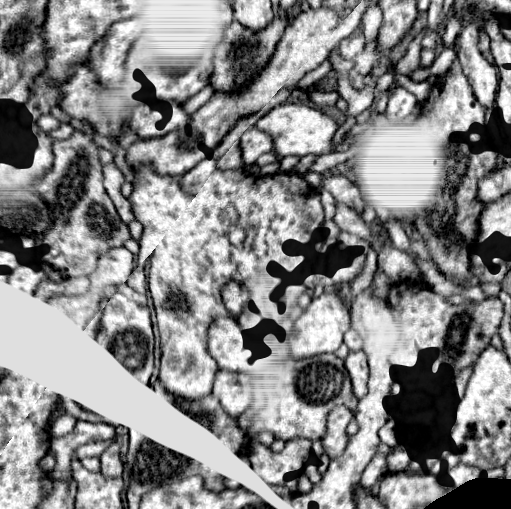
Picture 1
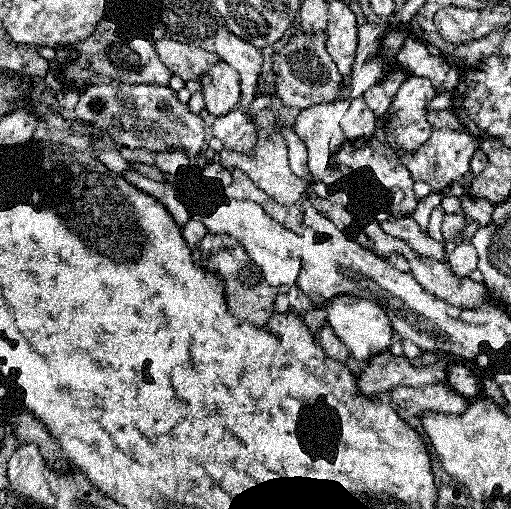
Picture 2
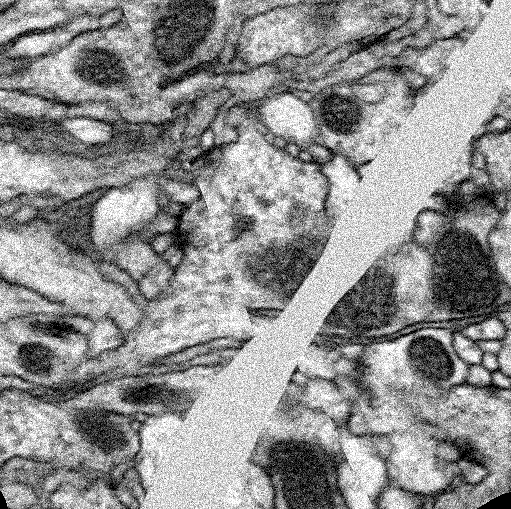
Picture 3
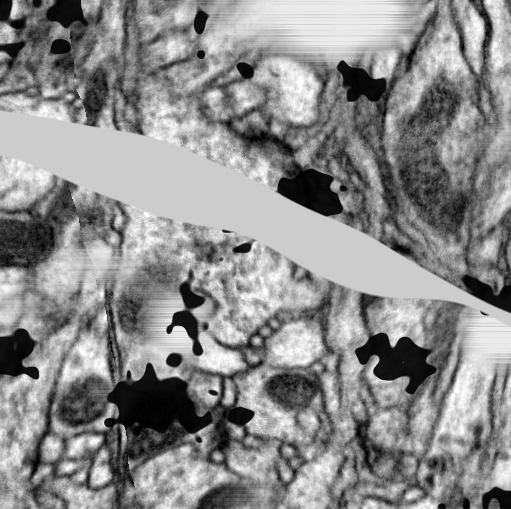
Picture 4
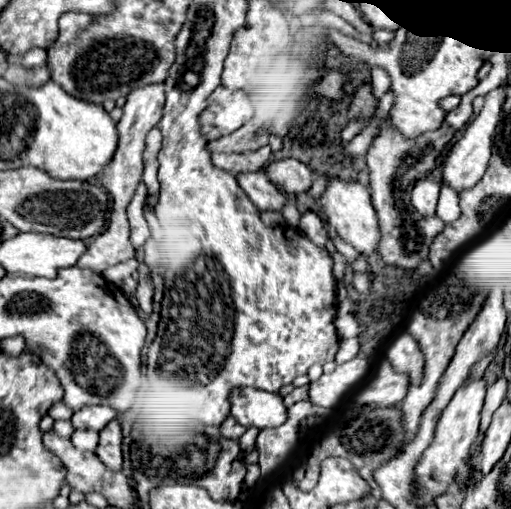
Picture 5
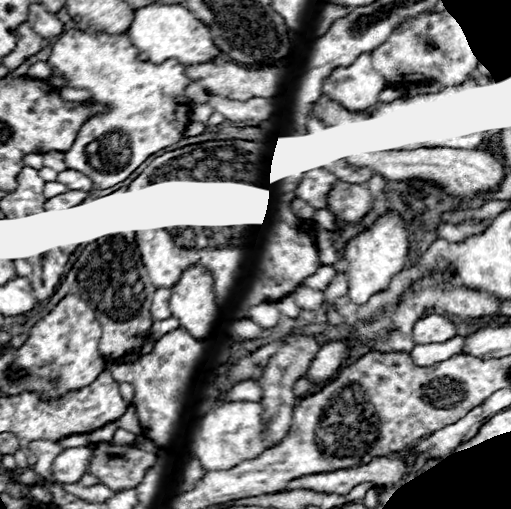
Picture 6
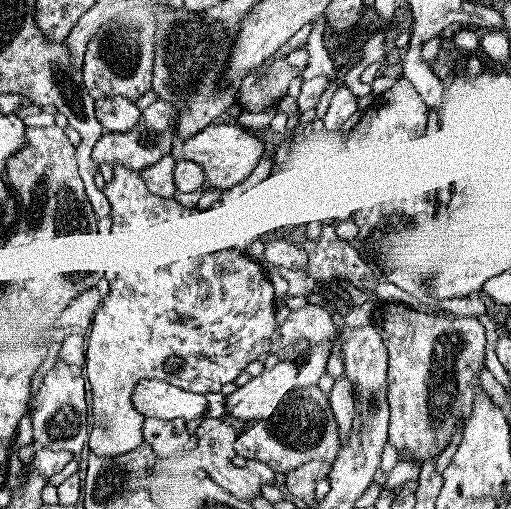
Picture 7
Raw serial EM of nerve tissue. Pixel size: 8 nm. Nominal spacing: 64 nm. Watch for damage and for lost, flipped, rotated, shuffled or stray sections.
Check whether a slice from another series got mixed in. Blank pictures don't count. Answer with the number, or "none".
2

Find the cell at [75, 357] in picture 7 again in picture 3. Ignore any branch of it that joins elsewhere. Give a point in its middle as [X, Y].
[353, 350]

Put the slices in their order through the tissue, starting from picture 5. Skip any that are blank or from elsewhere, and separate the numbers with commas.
5, 6, 3, 4, 1, 7

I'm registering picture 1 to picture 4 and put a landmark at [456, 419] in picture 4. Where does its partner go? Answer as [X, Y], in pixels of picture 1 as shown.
[482, 395]

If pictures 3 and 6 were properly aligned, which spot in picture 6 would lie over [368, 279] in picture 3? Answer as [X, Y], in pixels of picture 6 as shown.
[201, 236]

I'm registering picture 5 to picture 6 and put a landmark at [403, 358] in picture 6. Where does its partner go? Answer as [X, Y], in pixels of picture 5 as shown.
[441, 228]

